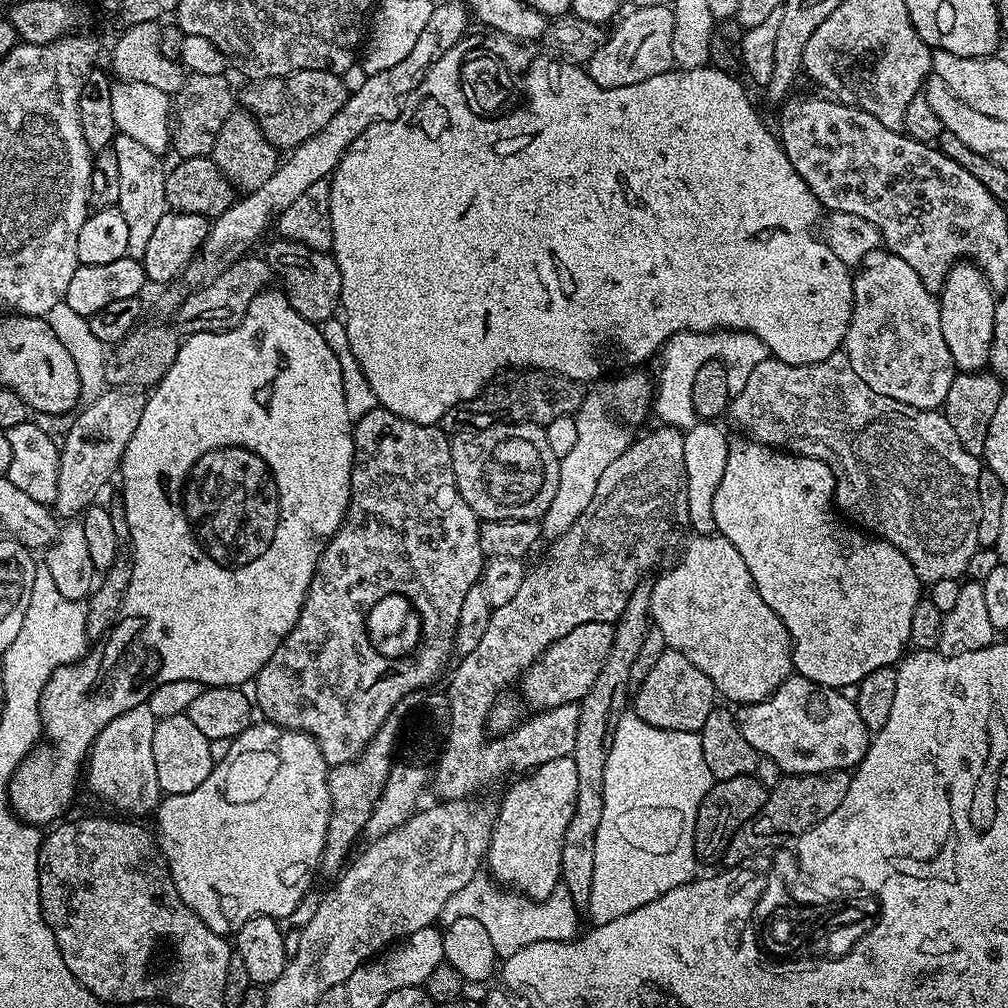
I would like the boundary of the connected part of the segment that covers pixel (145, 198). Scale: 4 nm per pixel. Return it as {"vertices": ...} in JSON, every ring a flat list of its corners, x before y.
{"vertices":[[117,134,110,145,118,157,118,171,120,172,120,193,116,207,120,209,122,218,126,218,126,227,130,229,126,237,126,250,135,260,143,261,146,245,150,242,154,230,158,226,164,213,169,211,166,202,166,164,163,164,157,153,146,150,130,134]]}

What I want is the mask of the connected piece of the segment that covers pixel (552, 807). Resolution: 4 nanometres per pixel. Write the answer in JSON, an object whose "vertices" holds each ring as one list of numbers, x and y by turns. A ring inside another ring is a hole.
{"vertices":[[572,755,554,758,554,762,539,764,527,774,514,779,504,796,504,801,496,808,496,820,492,823,492,841,486,857,487,867,492,867,491,875,497,884,508,890,515,890,530,900,546,900,561,883,560,863,562,846,566,838,566,826,574,814,578,798,578,766,574,766]]}

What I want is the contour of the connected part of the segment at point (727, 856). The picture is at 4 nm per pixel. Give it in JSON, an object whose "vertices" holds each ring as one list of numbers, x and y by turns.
{"vertices":[[847,771,811,772,801,776,781,775,778,786,770,789,759,814,731,837,722,855,722,862,725,862,723,865,727,869,732,869,738,862,747,858,754,847,752,835,758,836,756,838,765,838,776,832,798,832,801,828,807,828,808,824,820,819,824,813,830,812,840,803,844,791,850,790,851,781,851,775]]}

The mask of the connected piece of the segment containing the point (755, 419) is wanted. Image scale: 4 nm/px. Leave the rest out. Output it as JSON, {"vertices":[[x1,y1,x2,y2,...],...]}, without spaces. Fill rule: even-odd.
{"vertices":[[841,350,813,364,787,364,775,358,758,362,742,394,731,397,730,416,731,412,733,422,745,437,826,462,834,474,837,509,853,525,898,546,910,558,921,585,931,586,967,573,970,557,980,547,978,478,982,460,958,442,958,434,954,434,954,426,950,426,943,411,906,406,906,402,894,402,886,394,874,394,854,374,850,358]]}

